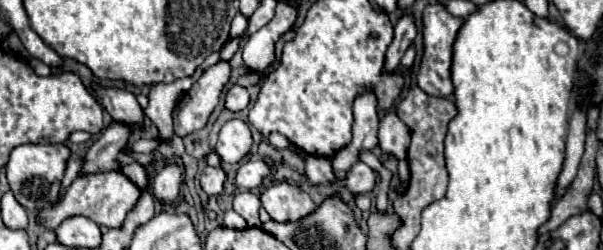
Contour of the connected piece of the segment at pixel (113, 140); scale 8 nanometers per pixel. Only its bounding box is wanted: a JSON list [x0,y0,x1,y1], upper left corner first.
[82,121,134,173]

